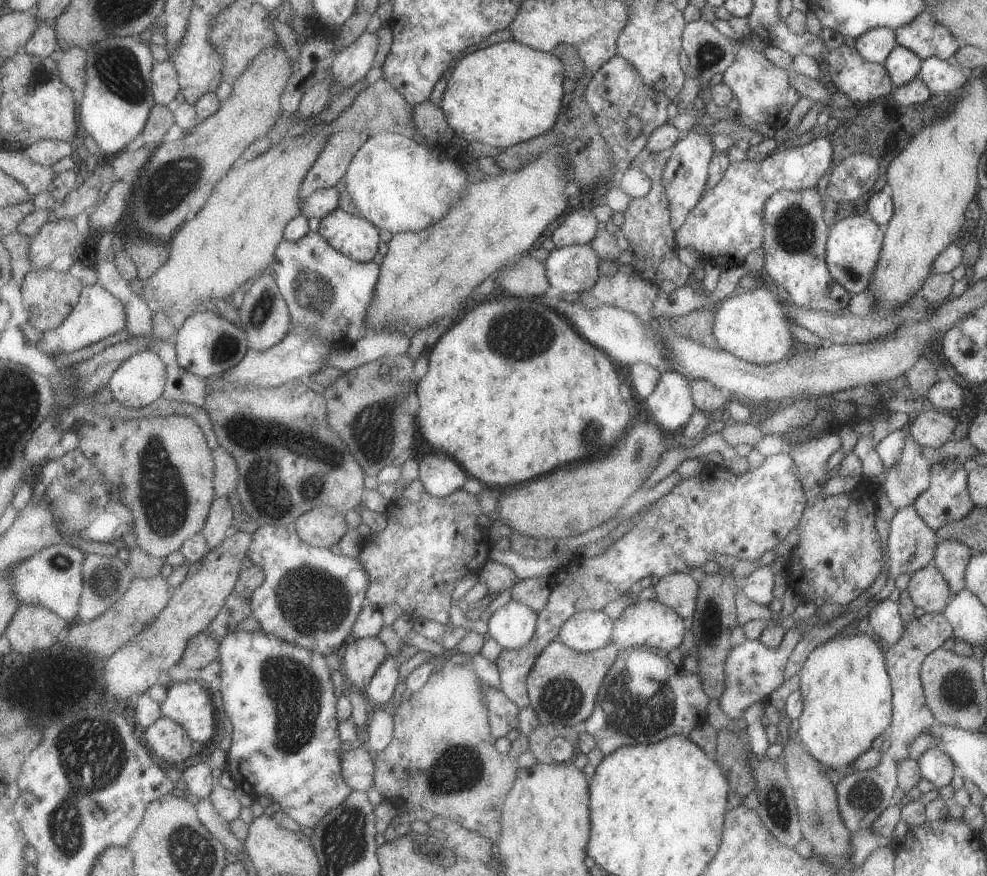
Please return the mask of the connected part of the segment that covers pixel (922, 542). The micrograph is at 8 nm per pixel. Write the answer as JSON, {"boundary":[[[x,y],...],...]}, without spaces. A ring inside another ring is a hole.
{"boundary":[[[910,505],[897,509],[891,518],[887,541],[888,577],[896,579],[900,574],[911,575],[919,568],[932,564],[933,550],[939,539],[935,531],[925,525],[925,522],[917,515],[915,508]]]}

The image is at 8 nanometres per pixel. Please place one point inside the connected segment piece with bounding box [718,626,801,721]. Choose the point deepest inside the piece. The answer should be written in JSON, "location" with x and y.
{"location":[751,672]}

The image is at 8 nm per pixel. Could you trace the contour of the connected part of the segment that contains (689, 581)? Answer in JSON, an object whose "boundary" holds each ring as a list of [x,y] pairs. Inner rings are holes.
{"boundary":[[[670,573],[655,584],[655,600],[671,608],[686,623],[693,624],[698,583],[690,574]]]}

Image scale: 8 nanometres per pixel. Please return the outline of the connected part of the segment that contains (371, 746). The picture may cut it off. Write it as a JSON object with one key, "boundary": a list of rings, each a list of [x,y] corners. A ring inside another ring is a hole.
{"boundary":[[[373,707],[370,722],[364,731],[364,744],[374,755],[383,752],[387,746],[391,745],[395,735],[395,722],[391,708]]]}

